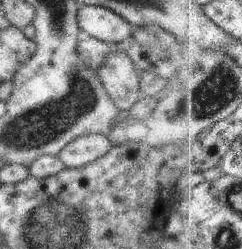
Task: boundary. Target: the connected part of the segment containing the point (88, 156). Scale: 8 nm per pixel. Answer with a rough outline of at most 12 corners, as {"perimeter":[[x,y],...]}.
{"perimeter":[[86,134],[64,145],[57,157],[77,168],[112,146],[106,135]]}

